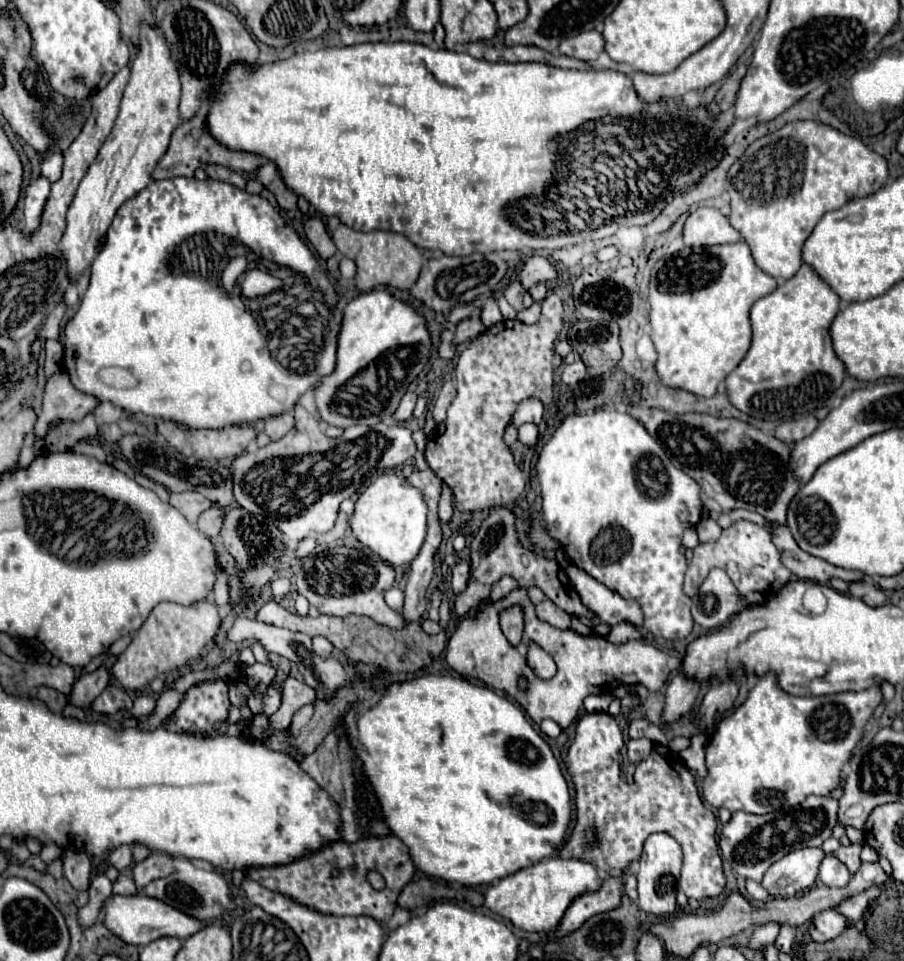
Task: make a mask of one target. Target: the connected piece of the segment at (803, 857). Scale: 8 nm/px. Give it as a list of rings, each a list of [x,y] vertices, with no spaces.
[[[815,847],[791,851],[767,869],[761,885],[769,891],[771,897],[793,897],[799,891],[815,885],[823,857],[823,849]]]

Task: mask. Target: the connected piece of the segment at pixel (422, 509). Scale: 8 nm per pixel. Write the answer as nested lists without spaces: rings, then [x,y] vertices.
[[[383,473],[381,477],[377,477],[357,499],[355,503],[355,515],[349,519],[351,527],[353,527],[353,533],[355,537],[367,545],[371,551],[375,551],[383,561],[391,563],[391,565],[405,565],[405,563],[411,563],[423,541],[425,541],[425,535],[427,535],[427,505],[423,501],[423,495],[417,487],[409,485],[405,477],[399,477],[395,473]]]

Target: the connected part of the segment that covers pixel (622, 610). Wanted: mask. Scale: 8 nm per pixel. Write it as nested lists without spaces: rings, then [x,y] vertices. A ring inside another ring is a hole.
[[[575,565],[565,567],[565,573],[579,591],[583,603],[607,625],[615,625],[621,621],[627,621],[631,625],[643,623],[643,611],[635,601],[623,599],[619,593],[607,589],[603,583],[595,581],[591,575],[587,575]]]

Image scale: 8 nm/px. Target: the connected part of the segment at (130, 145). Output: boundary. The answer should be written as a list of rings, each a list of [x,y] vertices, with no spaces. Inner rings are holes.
[[[141,27],[141,43],[131,67],[131,77],[121,99],[121,111],[111,135],[107,137],[99,157],[83,177],[77,195],[67,211],[67,229],[61,239],[61,255],[67,263],[67,277],[71,283],[79,283],[95,255],[99,241],[107,233],[115,211],[131,199],[131,195],[145,189],[151,181],[151,173],[157,161],[165,155],[171,133],[179,121],[179,97],[181,83],[175,65],[169,57],[169,47],[161,27]]]

